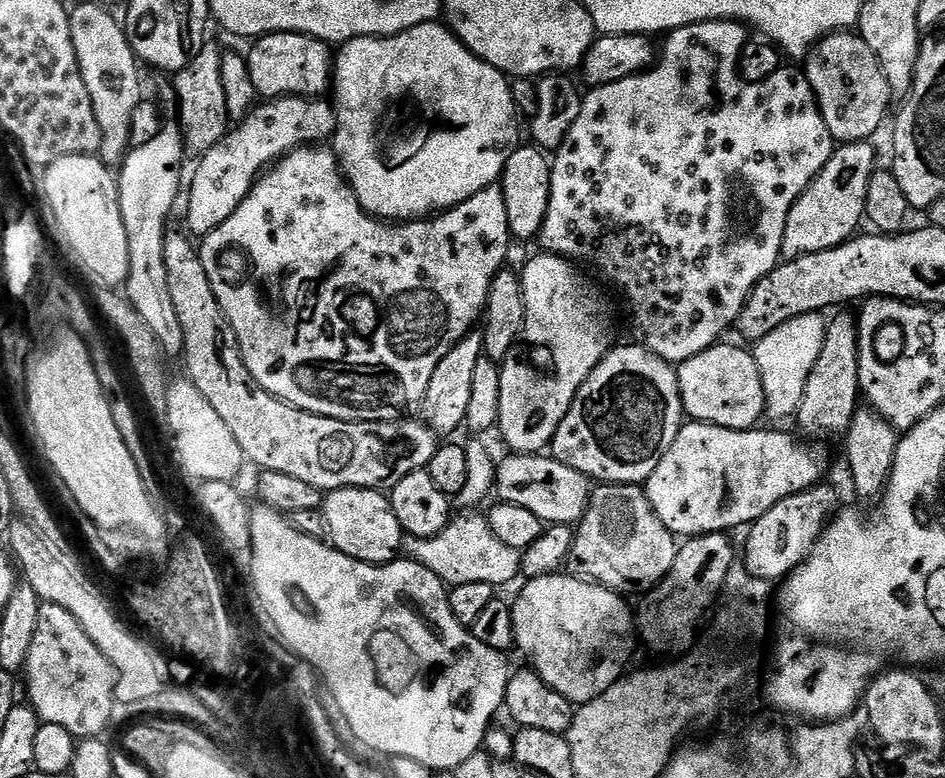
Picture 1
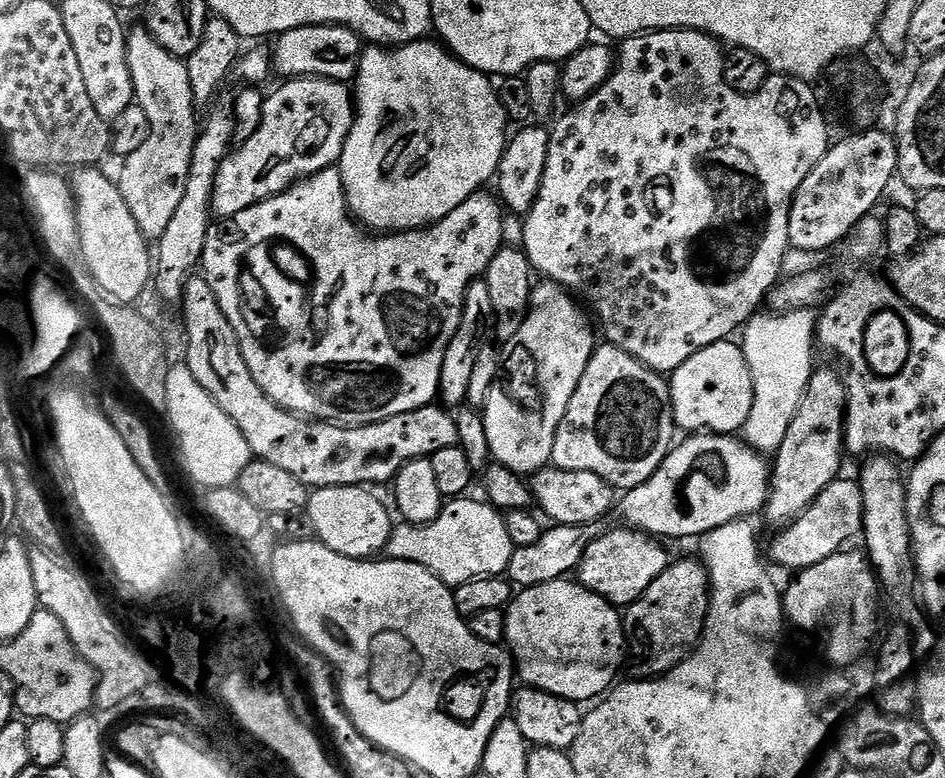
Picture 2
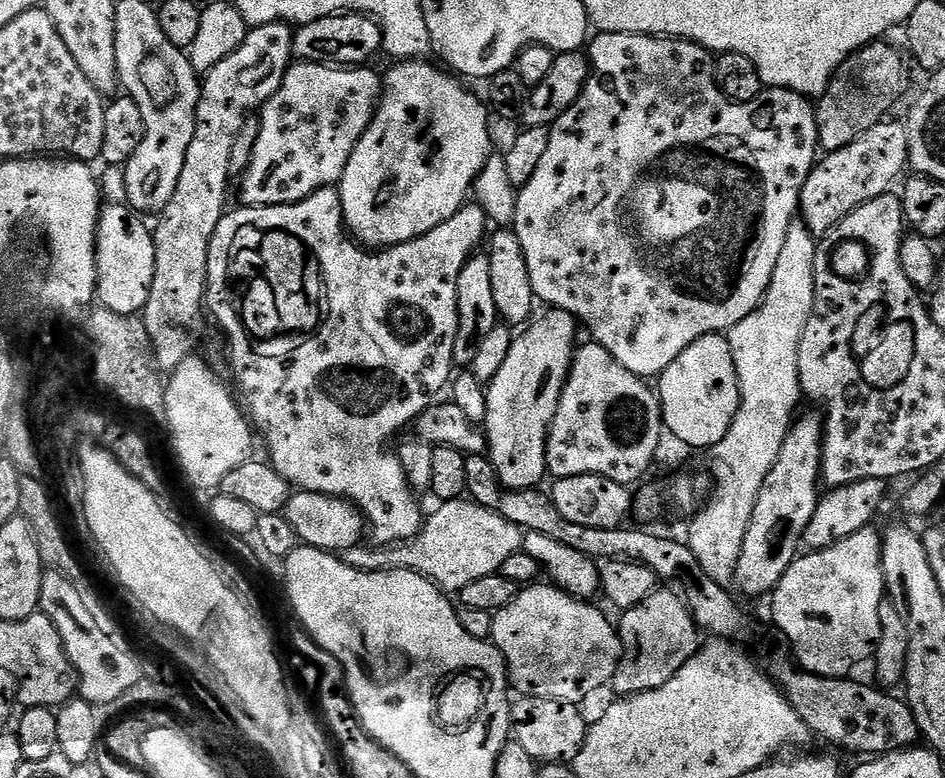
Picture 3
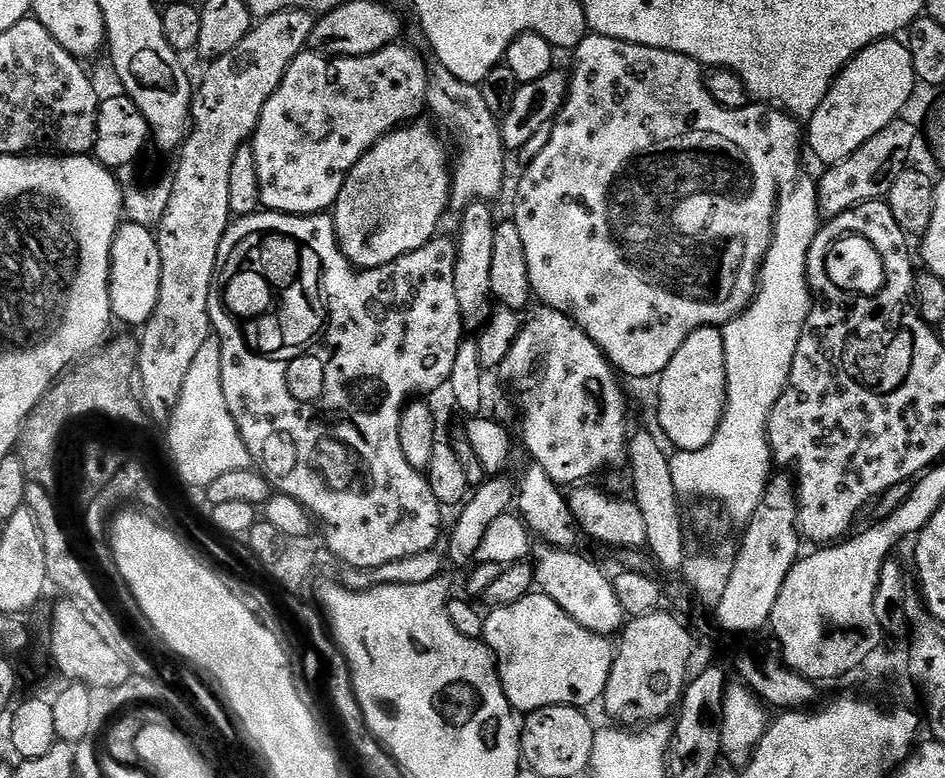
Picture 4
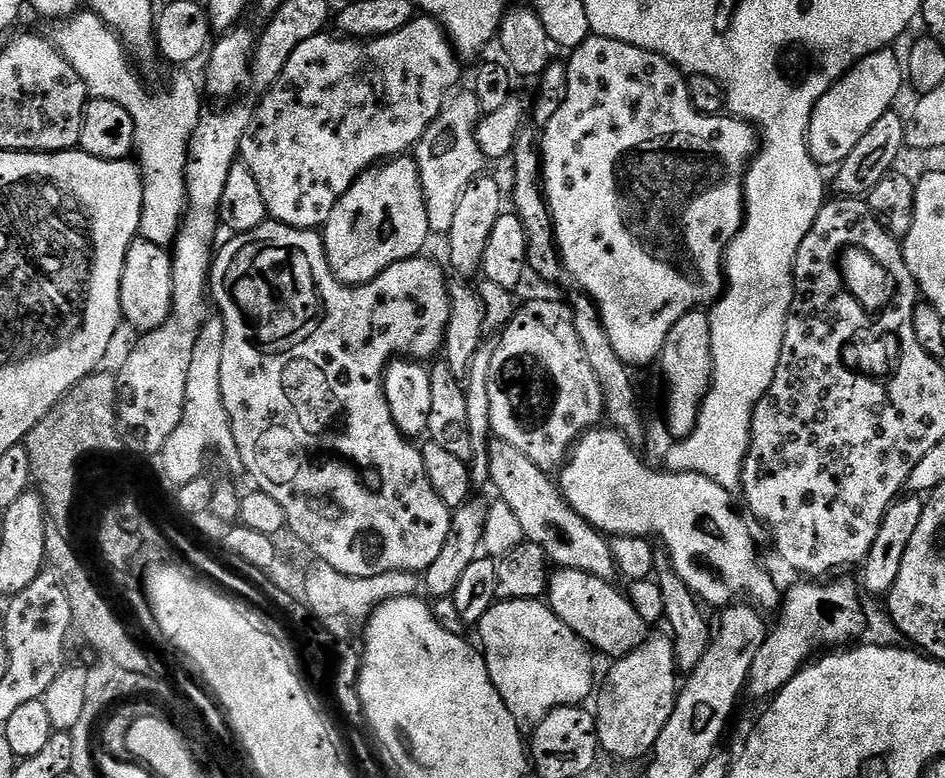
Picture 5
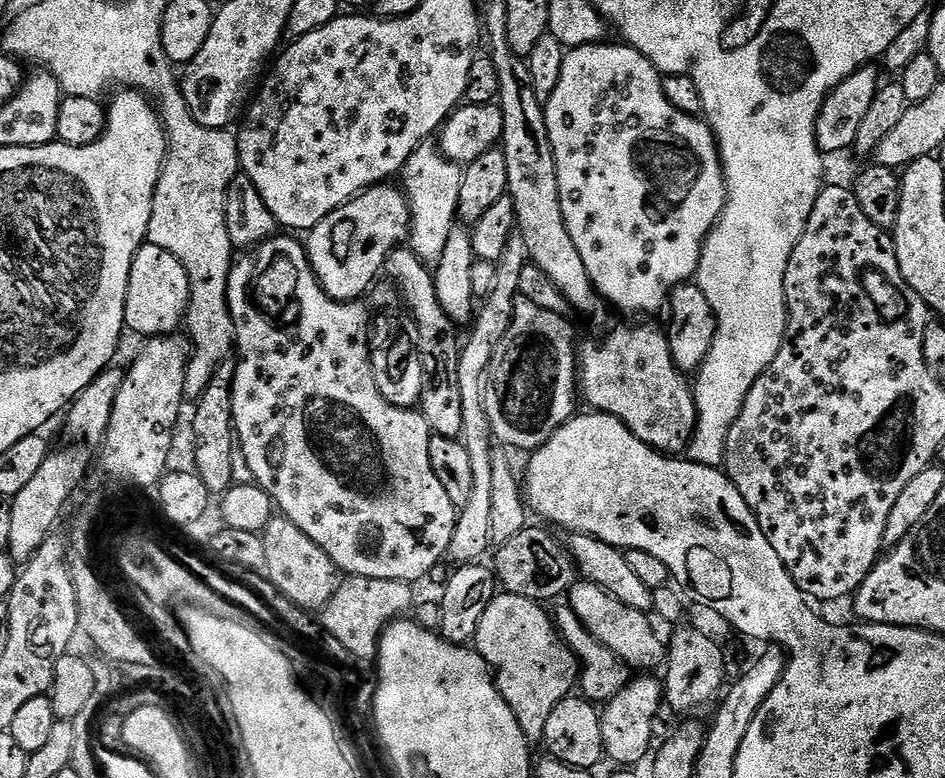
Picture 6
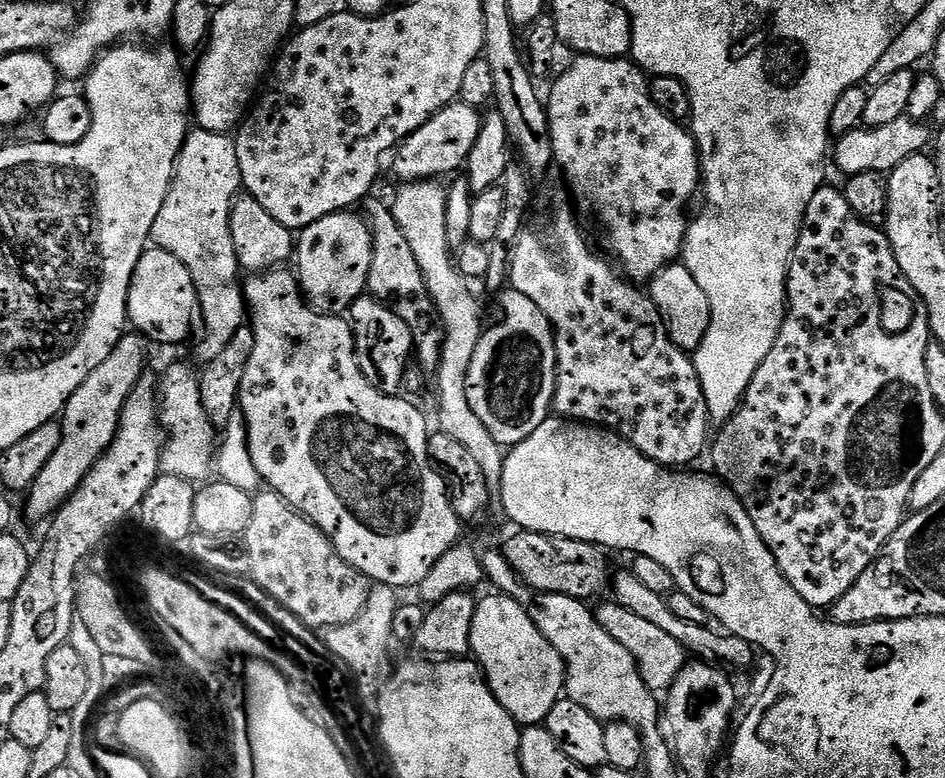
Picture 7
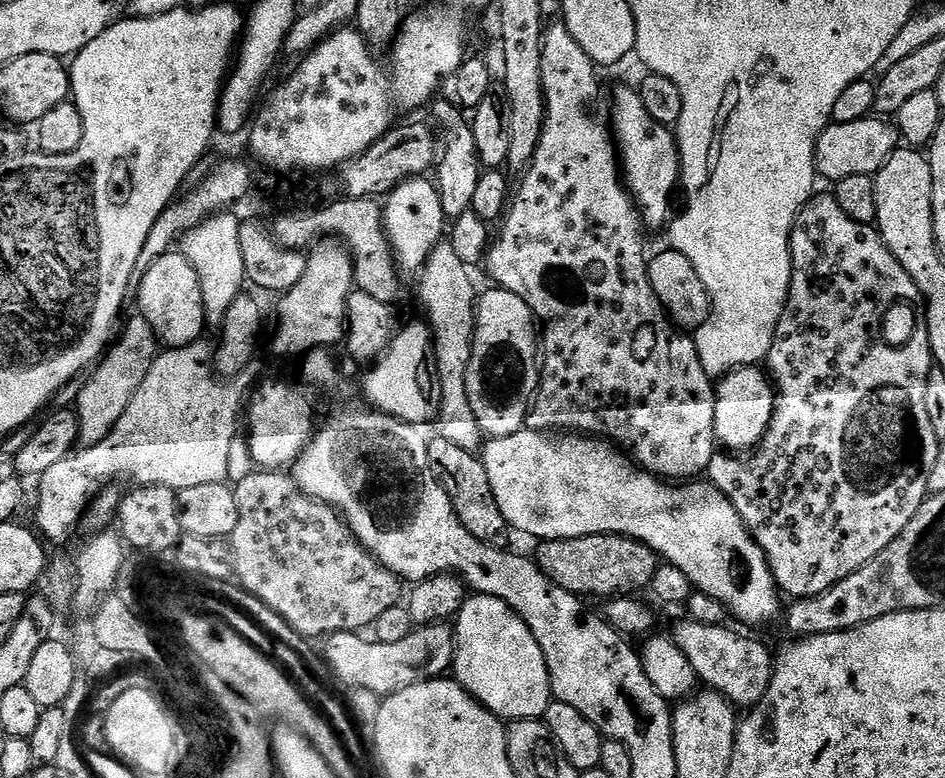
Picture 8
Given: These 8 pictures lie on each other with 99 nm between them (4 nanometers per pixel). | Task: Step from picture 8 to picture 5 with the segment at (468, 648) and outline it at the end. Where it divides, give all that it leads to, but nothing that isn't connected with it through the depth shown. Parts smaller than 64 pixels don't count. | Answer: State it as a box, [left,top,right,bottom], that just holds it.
[478,599,598,730]

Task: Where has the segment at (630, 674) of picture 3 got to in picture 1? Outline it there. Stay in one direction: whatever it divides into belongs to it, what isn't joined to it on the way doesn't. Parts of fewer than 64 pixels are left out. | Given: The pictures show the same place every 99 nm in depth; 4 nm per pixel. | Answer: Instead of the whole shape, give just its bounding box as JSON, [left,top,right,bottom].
[634,532,738,652]

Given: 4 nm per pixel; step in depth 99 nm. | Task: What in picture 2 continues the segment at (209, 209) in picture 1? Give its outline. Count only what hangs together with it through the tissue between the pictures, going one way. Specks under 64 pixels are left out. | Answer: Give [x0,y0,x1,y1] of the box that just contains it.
[212,76,356,217]

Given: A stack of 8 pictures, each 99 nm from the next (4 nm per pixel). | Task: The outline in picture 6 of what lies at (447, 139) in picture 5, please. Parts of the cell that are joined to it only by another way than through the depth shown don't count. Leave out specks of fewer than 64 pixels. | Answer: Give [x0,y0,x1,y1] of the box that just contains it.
[400,138,461,266]

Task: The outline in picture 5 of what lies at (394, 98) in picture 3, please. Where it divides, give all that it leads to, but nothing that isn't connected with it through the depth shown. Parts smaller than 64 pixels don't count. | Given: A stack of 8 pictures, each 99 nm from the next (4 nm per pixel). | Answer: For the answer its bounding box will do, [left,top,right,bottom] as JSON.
[322,154,430,285]

